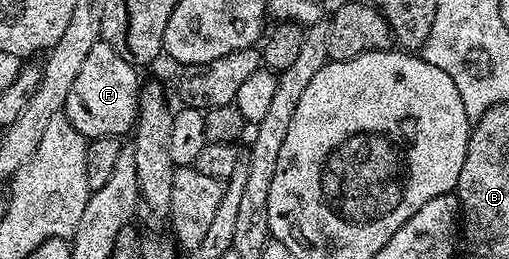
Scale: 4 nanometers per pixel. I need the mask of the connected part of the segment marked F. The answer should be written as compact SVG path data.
M104 40L92 44L88 60L84 60L84 68L80 68L80 76L76 76L72 92L68 92L64 113L72 128L88 140L129 135L137 120L140 87L140 79L134 70L137 70L135 63L124 60L124 56Z

